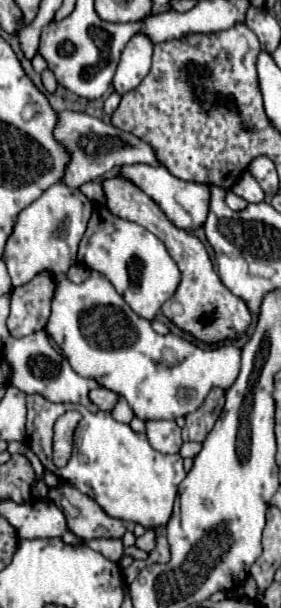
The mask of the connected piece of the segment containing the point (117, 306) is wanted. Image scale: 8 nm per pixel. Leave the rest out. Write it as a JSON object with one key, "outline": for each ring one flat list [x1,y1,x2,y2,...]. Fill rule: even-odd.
{"outline":[[92,271,92,275,80,285,72,281,58,281,46,333,62,349,64,357,70,361,72,369,78,375,94,379,102,387,122,395,134,415,142,421,186,417,188,413,202,407,212,387,220,387,226,391,236,381,240,371,240,349,236,345,227,342,217,347,201,349,172,333,158,335,152,329,150,321,136,315,128,307,128,303,116,293,112,283,96,271]]}

